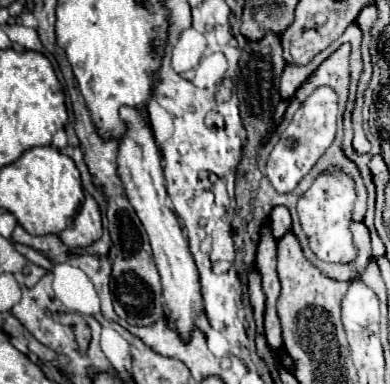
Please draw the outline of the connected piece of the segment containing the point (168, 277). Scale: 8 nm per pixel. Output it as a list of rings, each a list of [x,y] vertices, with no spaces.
[[[129,107],[123,109],[123,119],[127,123],[127,133],[123,141],[119,143],[119,155],[117,155],[119,169],[117,171],[125,185],[125,193],[137,211],[137,217],[147,229],[147,235],[153,247],[153,257],[155,257],[161,283],[163,283],[163,297],[169,307],[169,319],[173,319],[173,329],[179,333],[183,341],[189,341],[193,329],[197,327],[197,319],[203,313],[199,271],[195,267],[195,261],[189,251],[189,243],[183,235],[183,229],[179,225],[179,219],[175,211],[167,205],[167,189],[165,189],[165,177],[163,177],[163,167],[161,167],[161,155],[155,145],[149,123],[139,111],[129,109]]]

